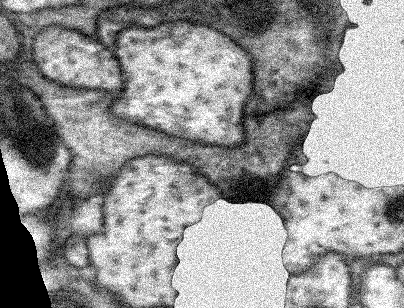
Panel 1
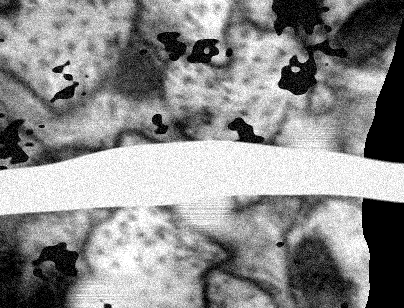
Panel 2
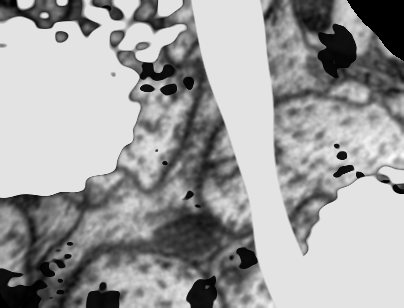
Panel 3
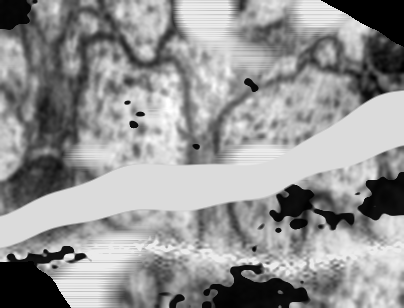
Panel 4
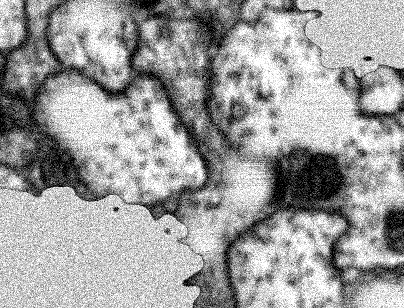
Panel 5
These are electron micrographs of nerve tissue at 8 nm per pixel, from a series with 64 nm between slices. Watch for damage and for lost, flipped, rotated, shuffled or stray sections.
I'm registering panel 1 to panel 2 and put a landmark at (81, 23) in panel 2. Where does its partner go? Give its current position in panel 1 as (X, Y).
(323, 223)

